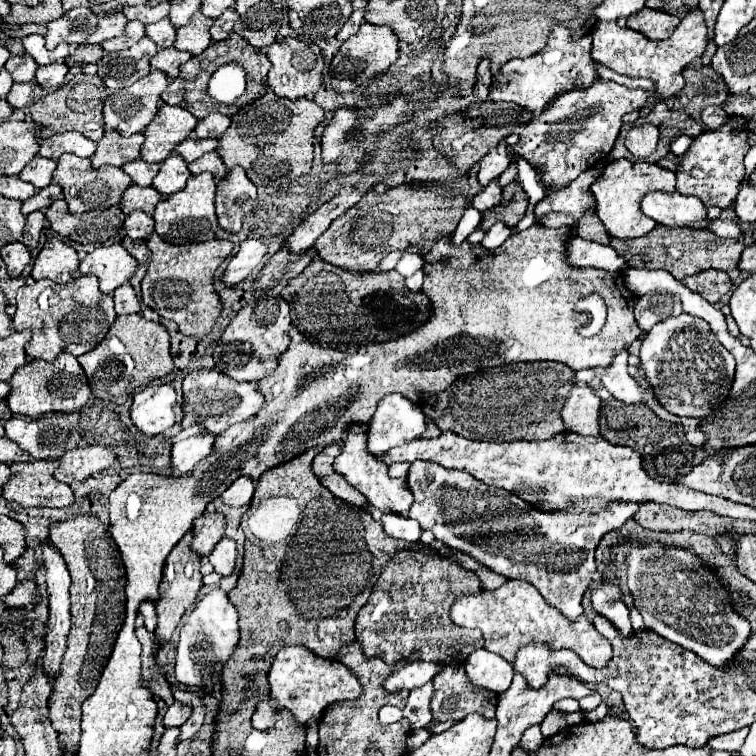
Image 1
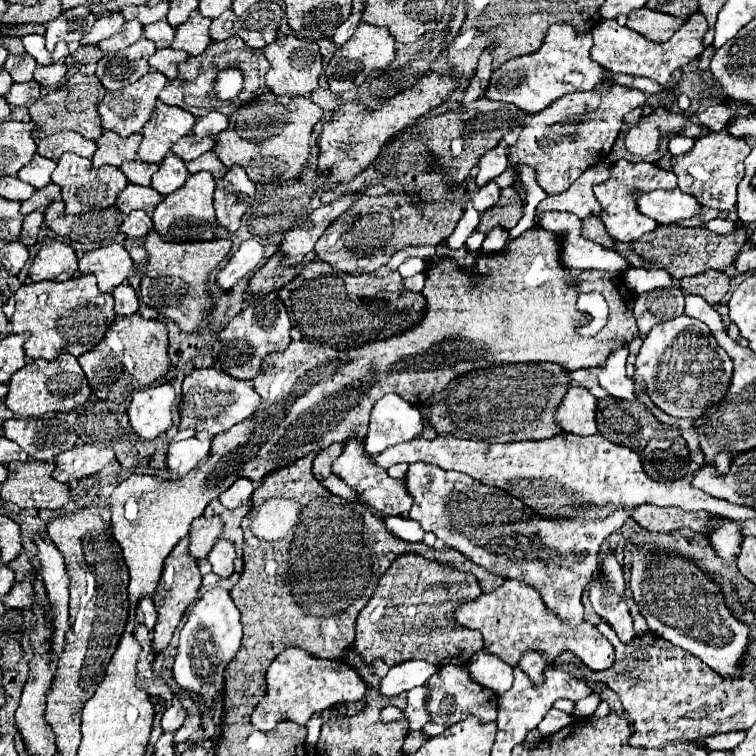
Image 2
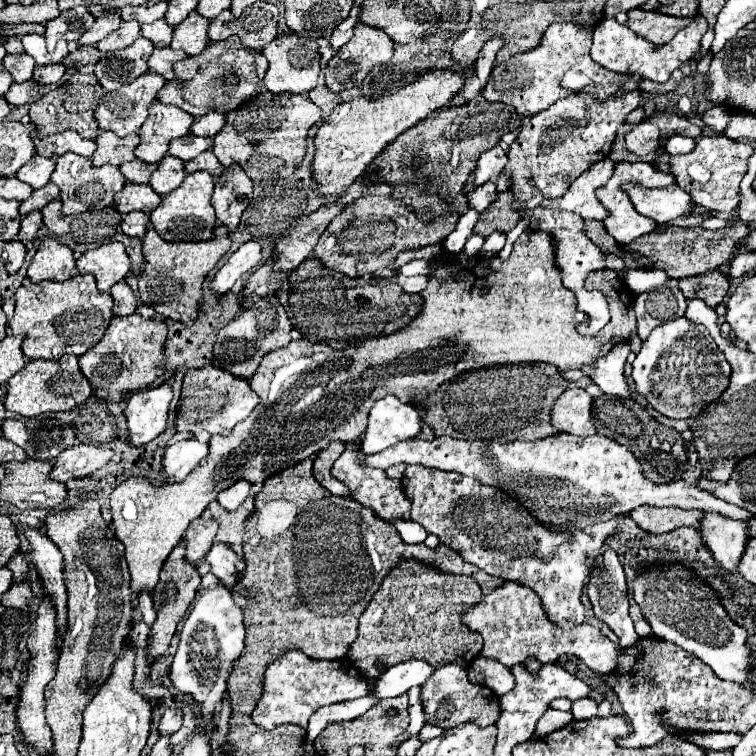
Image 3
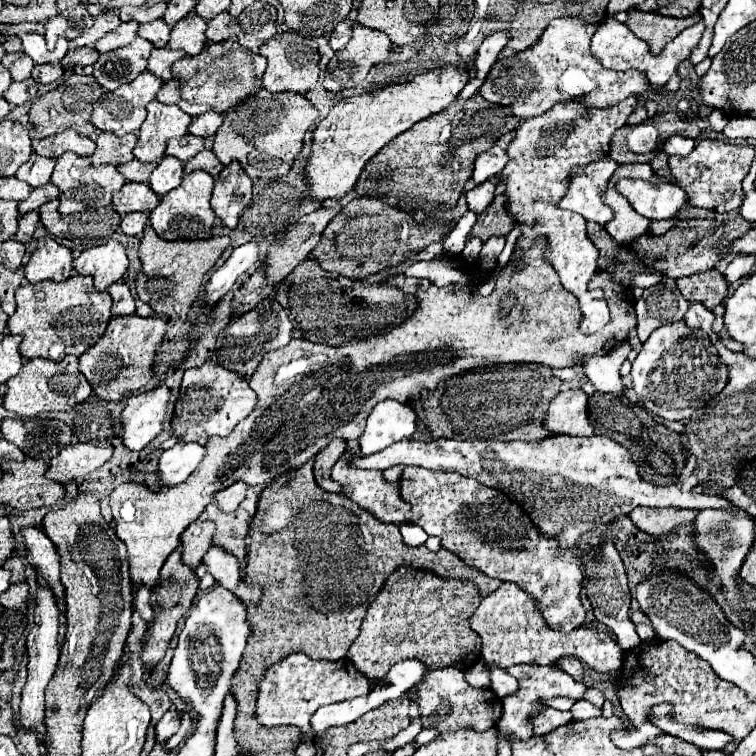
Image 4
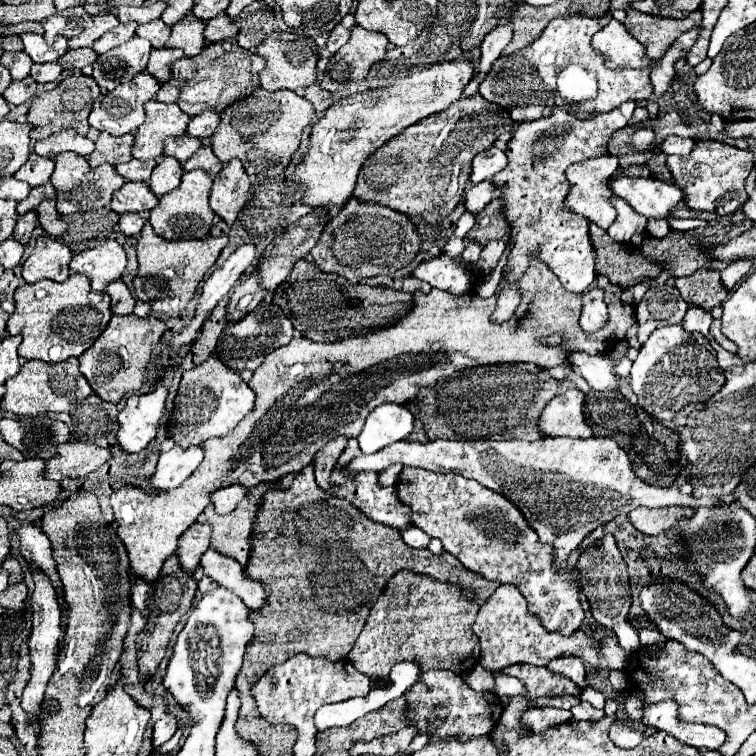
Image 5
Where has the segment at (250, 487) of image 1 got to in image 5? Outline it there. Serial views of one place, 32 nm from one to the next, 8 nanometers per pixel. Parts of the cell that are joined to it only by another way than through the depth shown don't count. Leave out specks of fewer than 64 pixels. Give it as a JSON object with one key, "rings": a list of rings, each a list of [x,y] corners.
{"rings":[[[226,486],[226,488],[216,490],[210,496],[210,504],[214,506],[216,514],[230,514],[240,504],[240,500],[244,500],[244,498],[246,498],[246,488]]]}

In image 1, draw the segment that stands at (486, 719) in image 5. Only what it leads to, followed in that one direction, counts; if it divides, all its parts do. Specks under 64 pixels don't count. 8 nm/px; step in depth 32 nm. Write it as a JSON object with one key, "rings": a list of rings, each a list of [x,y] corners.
{"rings":[[[446,666],[442,668],[442,672],[438,672],[434,678],[432,678],[432,684],[434,684],[434,694],[432,694],[432,700],[430,700],[430,712],[432,712],[432,720],[434,722],[460,722],[464,720],[468,714],[480,714],[484,718],[494,718],[496,714],[496,702],[498,702],[498,694],[486,690],[486,688],[480,688],[480,686],[474,686],[468,678],[466,678],[466,672],[462,666]]]}

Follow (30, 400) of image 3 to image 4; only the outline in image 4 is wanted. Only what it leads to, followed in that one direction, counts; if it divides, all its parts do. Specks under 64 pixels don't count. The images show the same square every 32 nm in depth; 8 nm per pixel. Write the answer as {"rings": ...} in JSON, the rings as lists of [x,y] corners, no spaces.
{"rings":[[[66,356],[62,362],[46,362],[46,360],[28,360],[24,362],[22,370],[6,382],[6,394],[2,406],[18,416],[32,418],[40,412],[52,412],[52,410],[70,410],[74,404],[84,402],[92,388],[84,374],[78,370],[78,358]]]}

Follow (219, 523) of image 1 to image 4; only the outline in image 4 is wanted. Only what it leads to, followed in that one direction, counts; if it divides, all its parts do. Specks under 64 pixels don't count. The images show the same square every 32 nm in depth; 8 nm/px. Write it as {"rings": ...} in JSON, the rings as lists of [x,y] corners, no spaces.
{"rings":[[[196,520],[192,522],[186,532],[180,536],[180,546],[182,546],[182,562],[196,570],[200,566],[200,560],[204,552],[212,546],[212,522],[210,520]]]}

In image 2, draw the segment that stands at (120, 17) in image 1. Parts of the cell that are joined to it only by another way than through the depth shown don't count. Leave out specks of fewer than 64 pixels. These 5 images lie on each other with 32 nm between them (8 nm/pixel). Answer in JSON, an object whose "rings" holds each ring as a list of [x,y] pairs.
{"rings":[[[112,12],[108,16],[102,16],[102,18],[96,20],[96,24],[92,26],[92,30],[84,34],[84,38],[80,40],[80,44],[98,44],[100,40],[104,40],[104,38],[120,32],[122,24],[124,24],[124,18],[120,16],[120,12]]]}

